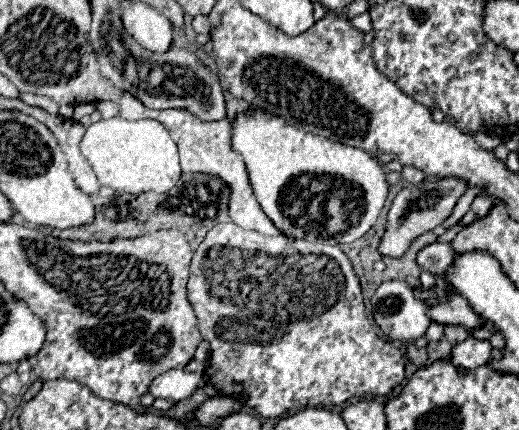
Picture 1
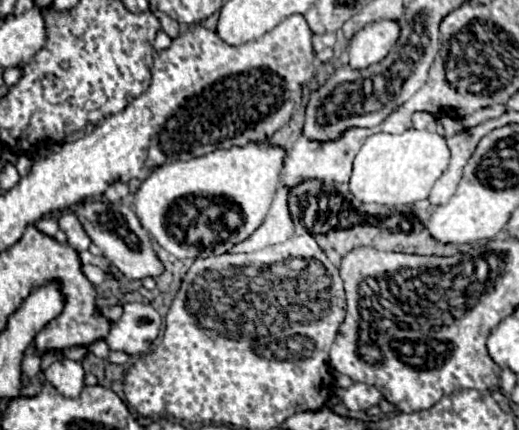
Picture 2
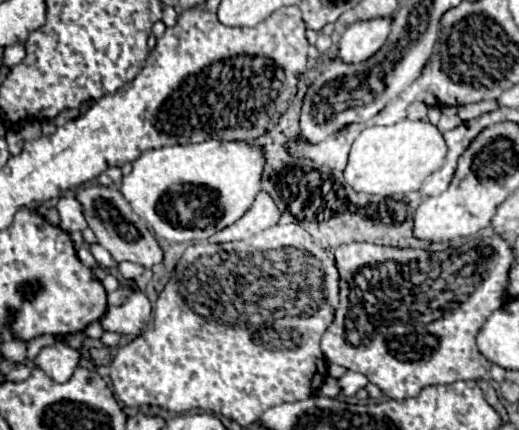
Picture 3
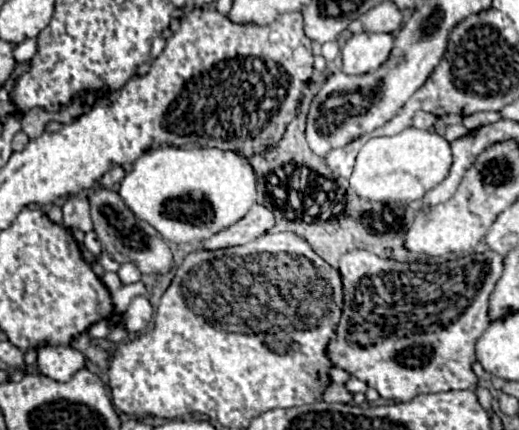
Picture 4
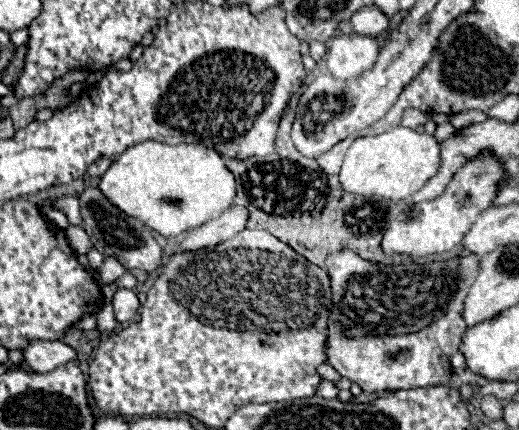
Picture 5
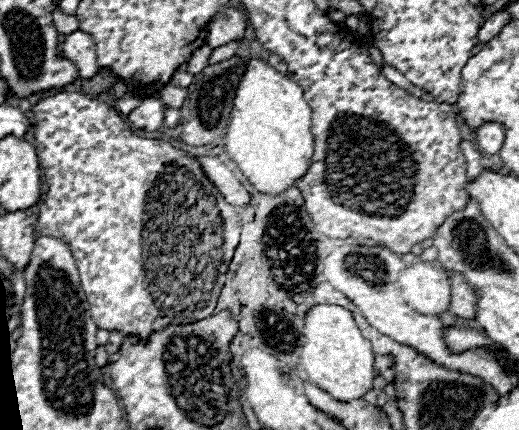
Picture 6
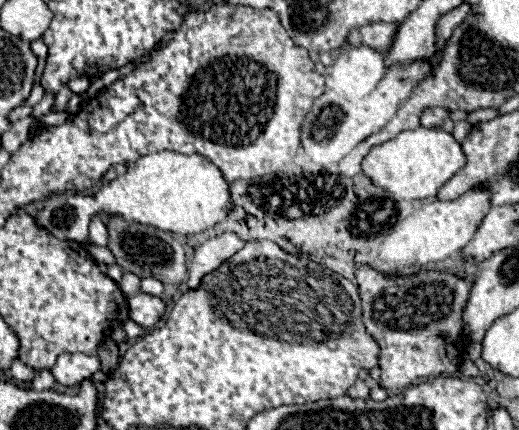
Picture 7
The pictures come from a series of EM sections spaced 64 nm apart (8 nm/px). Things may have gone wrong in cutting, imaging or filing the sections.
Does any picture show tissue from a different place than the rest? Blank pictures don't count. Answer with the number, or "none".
none

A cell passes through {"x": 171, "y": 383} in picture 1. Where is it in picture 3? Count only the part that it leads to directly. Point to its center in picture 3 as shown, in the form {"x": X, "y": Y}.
{"x": 351, "y": 382}

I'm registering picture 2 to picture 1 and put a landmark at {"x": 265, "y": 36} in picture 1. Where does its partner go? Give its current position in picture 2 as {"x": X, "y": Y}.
{"x": 258, "y": 50}

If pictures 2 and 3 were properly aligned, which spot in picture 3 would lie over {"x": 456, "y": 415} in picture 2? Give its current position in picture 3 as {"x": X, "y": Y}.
{"x": 443, "y": 405}

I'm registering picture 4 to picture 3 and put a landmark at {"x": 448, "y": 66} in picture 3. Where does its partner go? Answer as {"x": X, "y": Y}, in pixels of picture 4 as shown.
{"x": 452, "y": 74}

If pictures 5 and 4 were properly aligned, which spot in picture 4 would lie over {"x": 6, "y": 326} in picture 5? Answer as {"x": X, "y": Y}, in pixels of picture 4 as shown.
{"x": 24, "y": 336}

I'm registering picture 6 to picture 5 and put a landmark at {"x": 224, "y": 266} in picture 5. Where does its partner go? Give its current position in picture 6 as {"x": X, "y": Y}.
{"x": 203, "y": 204}

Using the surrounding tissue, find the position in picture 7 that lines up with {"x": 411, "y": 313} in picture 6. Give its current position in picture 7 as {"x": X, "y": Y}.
{"x": 380, "y": 81}

